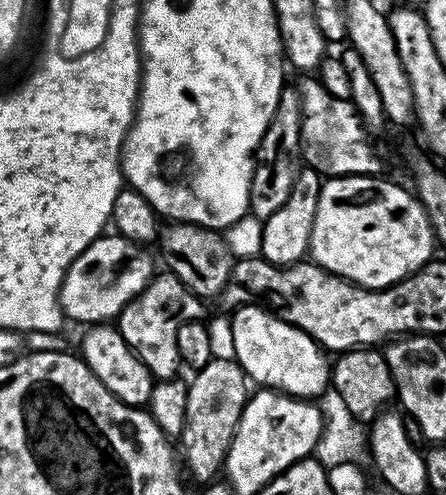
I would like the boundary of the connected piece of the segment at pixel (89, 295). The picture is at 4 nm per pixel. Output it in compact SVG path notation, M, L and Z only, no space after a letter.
M119 243L91 244L78 254L78 258L74 258L60 287L60 310L67 319L69 316L83 326L115 321L120 311L153 279L151 258L136 256L135 243Z

